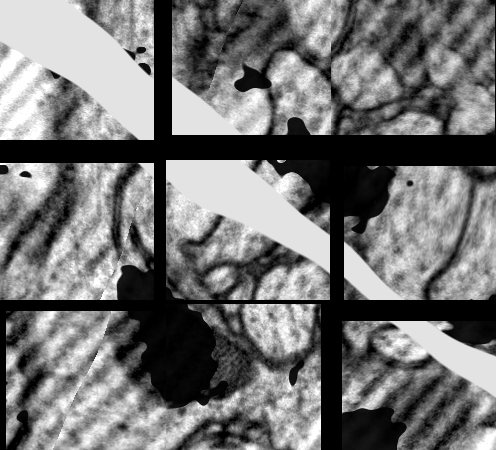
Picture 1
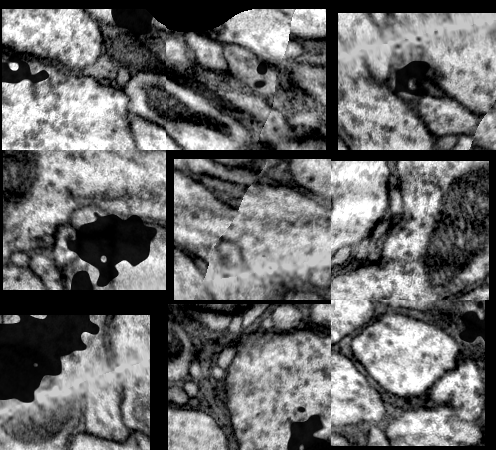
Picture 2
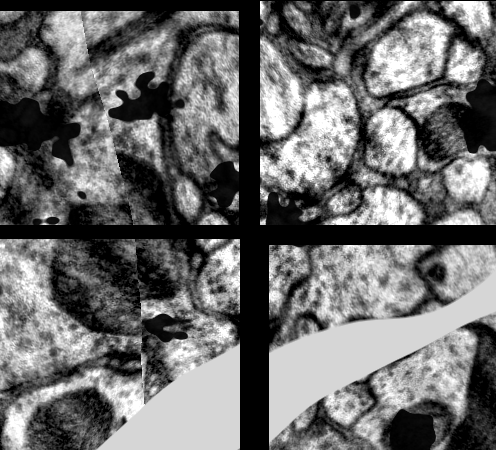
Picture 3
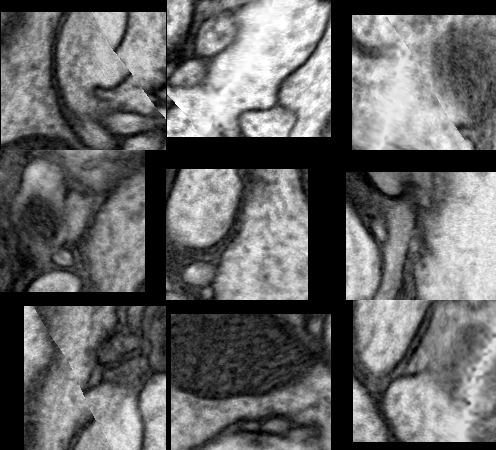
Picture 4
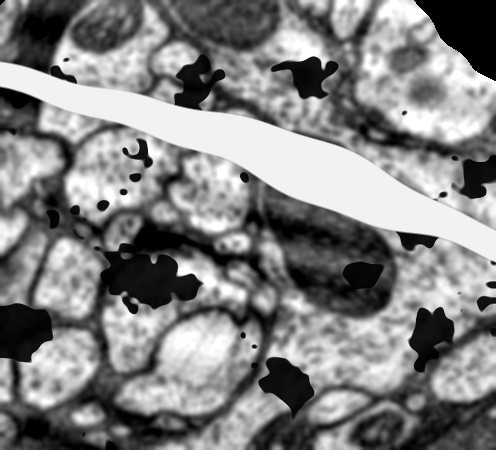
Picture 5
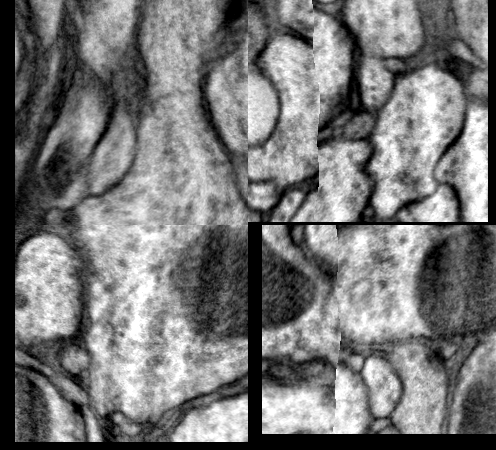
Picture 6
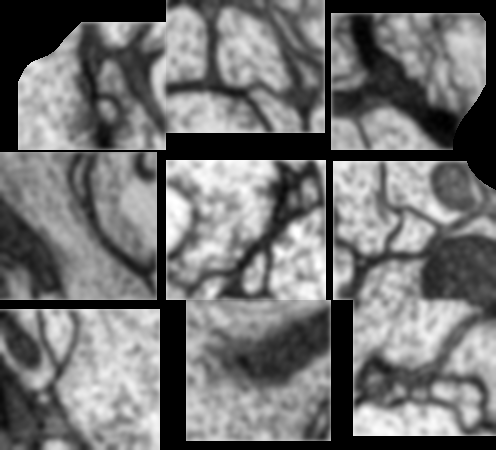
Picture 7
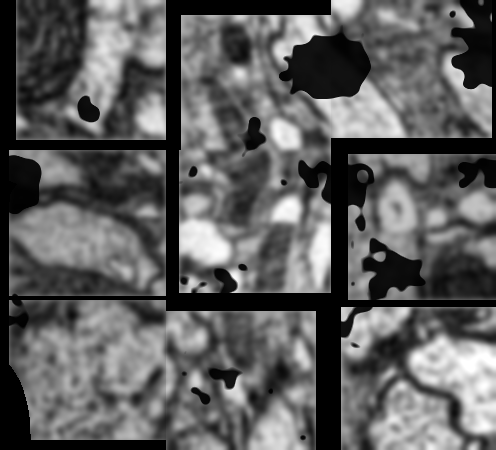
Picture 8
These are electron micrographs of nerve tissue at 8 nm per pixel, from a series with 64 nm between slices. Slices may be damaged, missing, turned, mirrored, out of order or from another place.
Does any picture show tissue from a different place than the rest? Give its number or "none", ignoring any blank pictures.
8

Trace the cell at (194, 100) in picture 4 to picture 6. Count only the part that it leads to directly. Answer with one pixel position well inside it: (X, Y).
(329, 189)

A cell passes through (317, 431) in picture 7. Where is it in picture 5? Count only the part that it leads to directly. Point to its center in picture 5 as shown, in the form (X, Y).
(374, 133)

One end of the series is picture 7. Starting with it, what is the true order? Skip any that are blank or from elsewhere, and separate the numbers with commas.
7, 2, 6, 5, 1, 4, 3

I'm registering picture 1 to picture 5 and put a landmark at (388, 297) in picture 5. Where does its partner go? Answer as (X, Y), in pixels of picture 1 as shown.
(126, 363)

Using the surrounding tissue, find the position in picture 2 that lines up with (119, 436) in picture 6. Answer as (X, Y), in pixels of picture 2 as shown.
(211, 351)

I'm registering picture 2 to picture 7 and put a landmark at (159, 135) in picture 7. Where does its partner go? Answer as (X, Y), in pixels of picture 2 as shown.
(396, 301)

